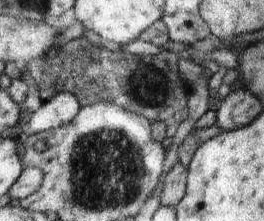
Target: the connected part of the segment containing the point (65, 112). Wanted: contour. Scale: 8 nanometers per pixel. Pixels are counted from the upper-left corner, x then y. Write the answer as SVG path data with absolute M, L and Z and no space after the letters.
M59 92L53 99L42 102L30 118L30 133L44 134L70 124L82 109L82 103L74 94Z

